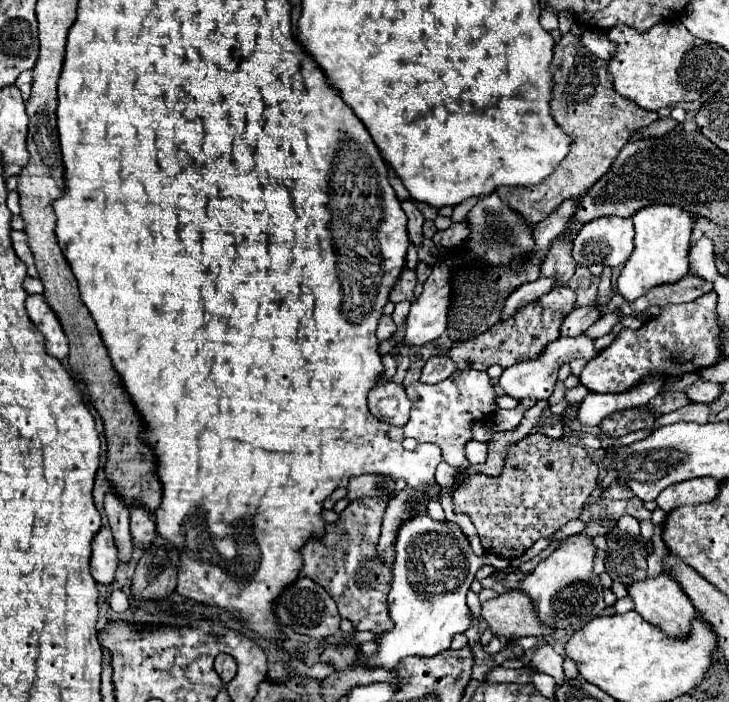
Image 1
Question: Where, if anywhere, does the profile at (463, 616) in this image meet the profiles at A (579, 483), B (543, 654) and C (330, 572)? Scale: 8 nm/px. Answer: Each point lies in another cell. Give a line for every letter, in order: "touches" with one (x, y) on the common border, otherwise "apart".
A: touches (497, 555)
B: apart
C: touches (388, 603)

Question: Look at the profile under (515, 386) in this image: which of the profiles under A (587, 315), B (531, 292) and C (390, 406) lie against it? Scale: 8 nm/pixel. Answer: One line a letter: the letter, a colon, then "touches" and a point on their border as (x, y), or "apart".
A: touches (572, 336)
B: apart
C: apart

